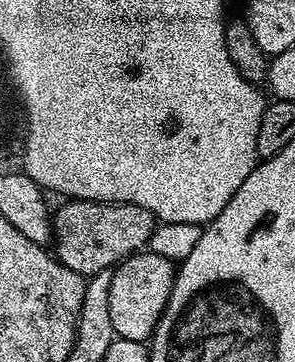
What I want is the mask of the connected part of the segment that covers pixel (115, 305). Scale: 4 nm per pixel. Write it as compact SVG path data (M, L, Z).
M141 251L124 258L119 265L112 269L112 282L110 283L110 323L114 323L114 331L117 337L134 339L147 342L164 313L166 303L170 299L170 291L174 287L177 266L171 260L162 255L149 251Z

